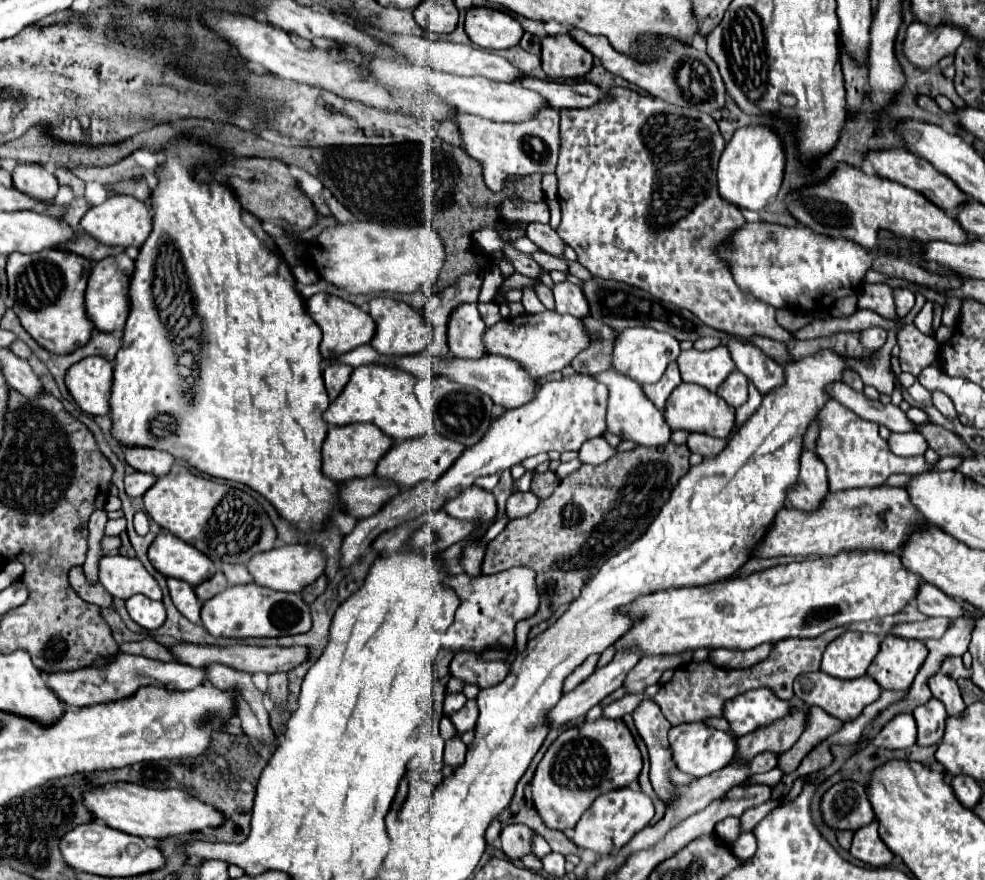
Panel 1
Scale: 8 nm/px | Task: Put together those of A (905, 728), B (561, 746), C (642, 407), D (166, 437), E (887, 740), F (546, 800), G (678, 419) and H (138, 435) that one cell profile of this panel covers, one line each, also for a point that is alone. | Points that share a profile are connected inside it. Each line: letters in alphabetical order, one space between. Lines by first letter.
A E
B F
C
D H
G

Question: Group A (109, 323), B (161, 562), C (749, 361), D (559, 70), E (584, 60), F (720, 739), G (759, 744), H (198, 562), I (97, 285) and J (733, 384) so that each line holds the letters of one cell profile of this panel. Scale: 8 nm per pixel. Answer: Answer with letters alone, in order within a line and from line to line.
A I
B H
C
D E
F
G
J

